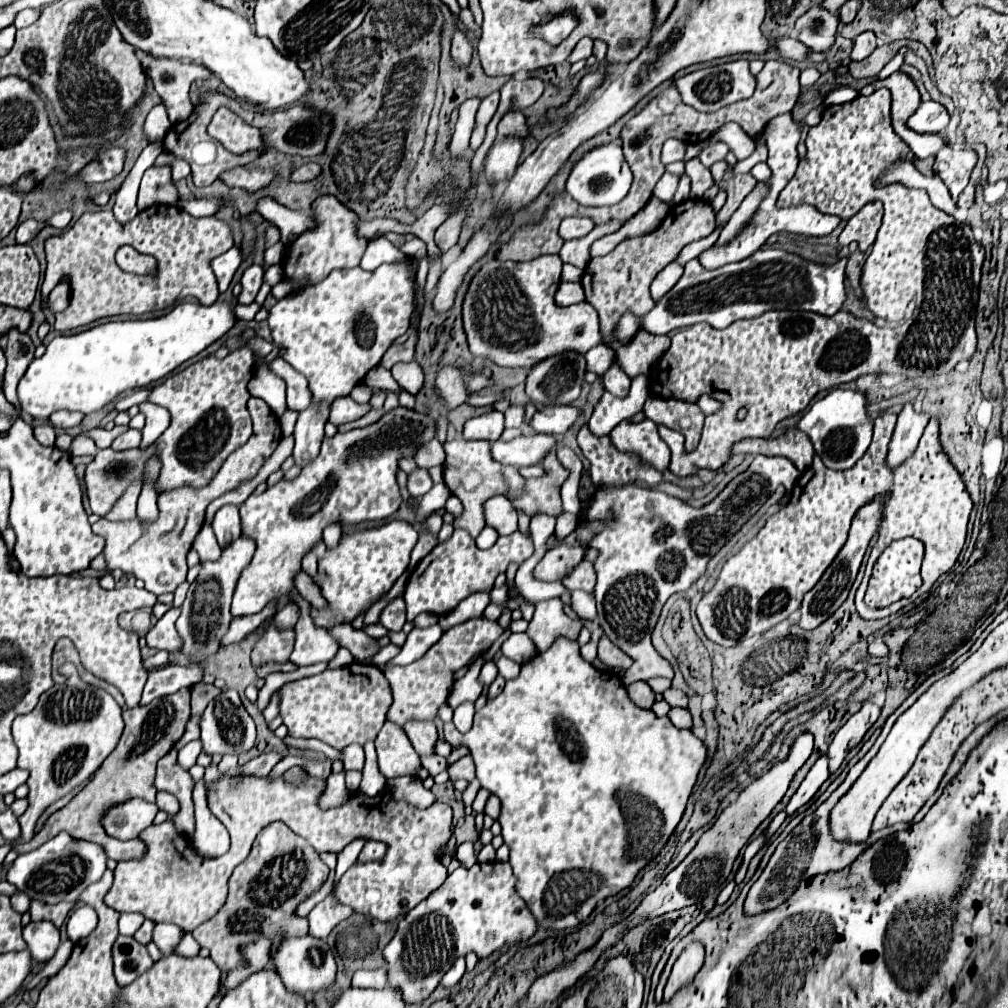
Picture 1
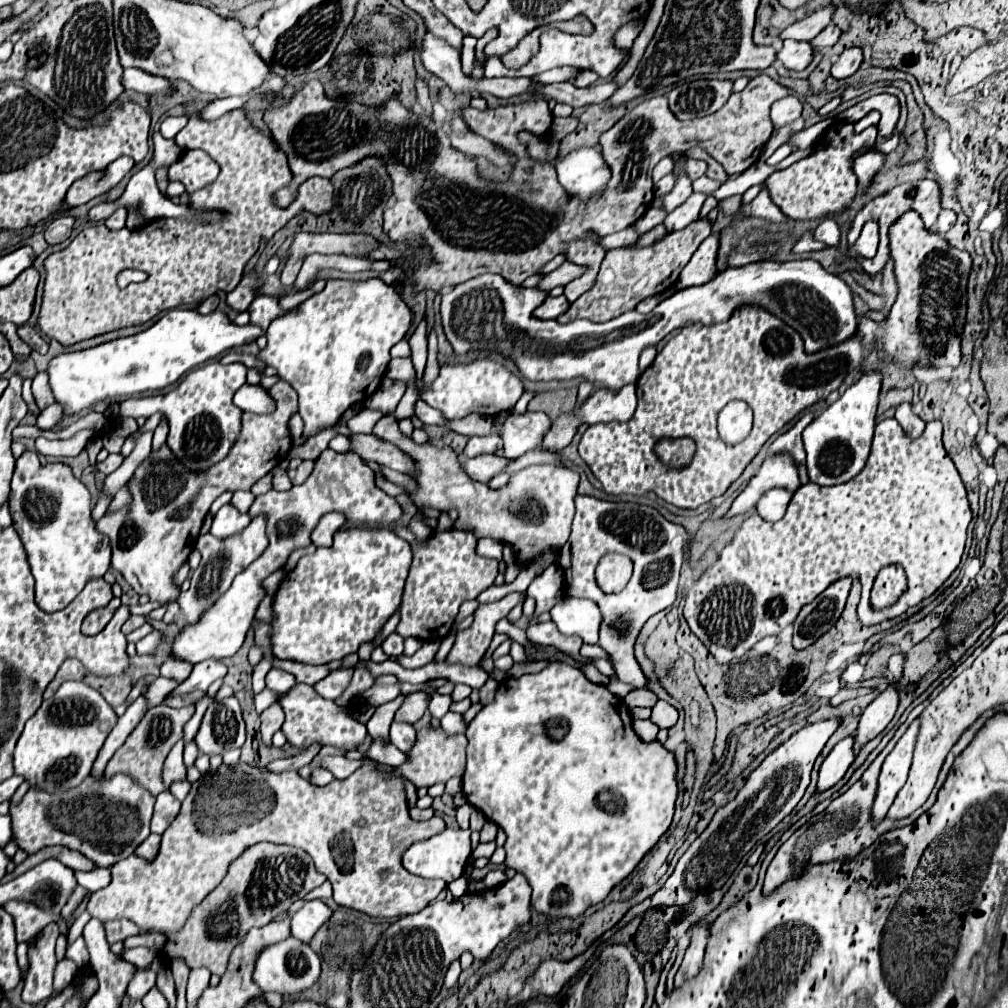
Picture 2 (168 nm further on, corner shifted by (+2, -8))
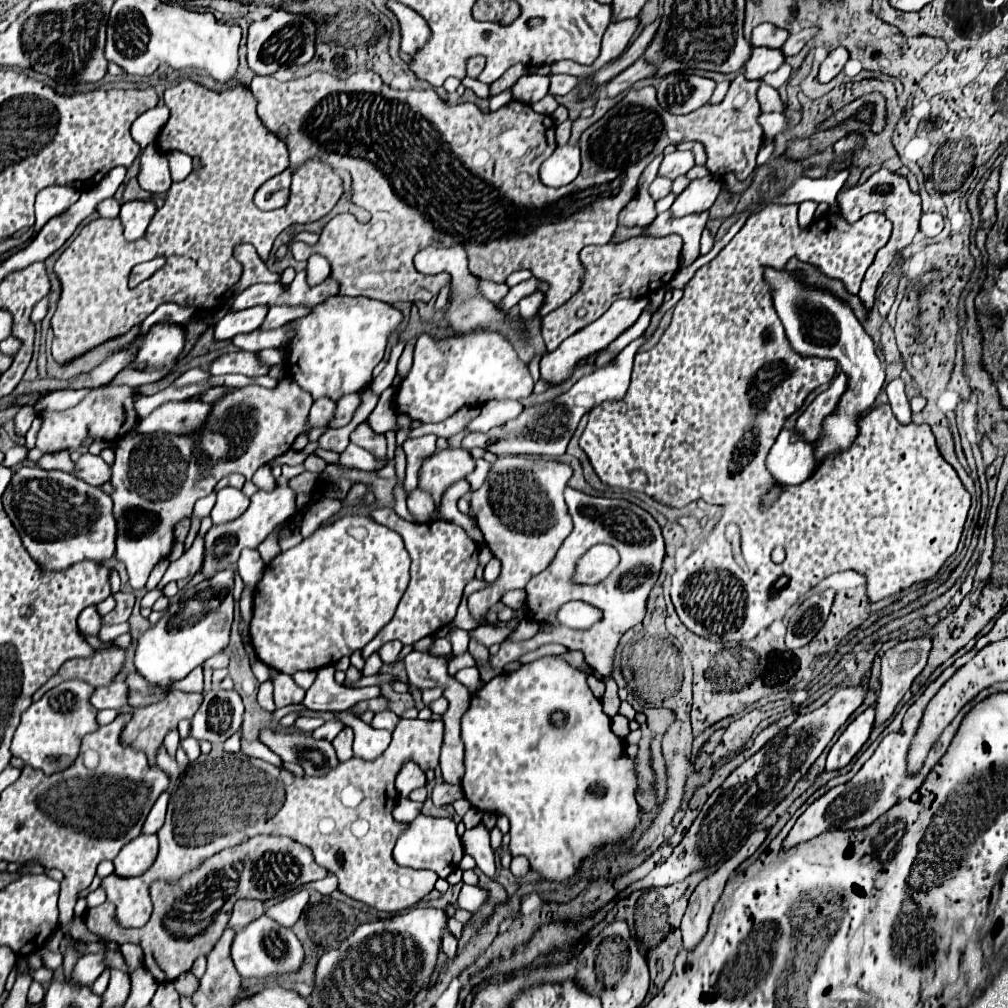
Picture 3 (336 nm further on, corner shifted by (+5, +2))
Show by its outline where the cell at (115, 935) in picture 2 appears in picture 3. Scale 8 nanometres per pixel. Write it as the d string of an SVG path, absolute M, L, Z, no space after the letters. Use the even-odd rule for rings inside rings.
M257 835L251 837L249 841L237 845L237 847L229 847L223 849L219 853L215 853L213 857L209 857L209 861L201 863L199 869L189 871L189 875L181 877L181 881L169 883L169 881L155 881L149 887L151 899L153 899L153 915L149 919L149 923L141 929L119 929L117 933L115 923L113 923L113 903L105 901L99 907L91 907L85 913L85 925L91 933L99 935L99 937L107 937L119 945L123 943L135 943L143 949L143 967L155 977L157 983L167 983L167 981L175 981L181 973L187 973L195 961L195 957L199 955L207 955L211 951L211 947L217 943L217 939L221 937L221 933L225 931L225 925L229 921L229 913L233 909L233 903L245 897L251 899L259 899L259 901L269 901L269 899L283 899L289 897L293 893L299 891L301 885L311 883L311 881L319 881L325 879L329 875L329 871L321 865L315 863L311 851L307 847L303 847L301 843L289 839L289 837L277 837L277 835Z

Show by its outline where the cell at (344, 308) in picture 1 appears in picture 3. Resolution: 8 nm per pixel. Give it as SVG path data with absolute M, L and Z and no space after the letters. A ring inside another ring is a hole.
M343 295L329 297L325 303L313 307L313 311L307 317L293 321L297 325L297 335L285 347L287 351L285 375L293 379L301 389L311 393L313 399L329 397L337 401L341 395L357 393L371 383L371 373L375 365L385 357L387 337L391 331L395 331L401 319L403 319L401 311L383 301L373 301L367 297L343 297Z

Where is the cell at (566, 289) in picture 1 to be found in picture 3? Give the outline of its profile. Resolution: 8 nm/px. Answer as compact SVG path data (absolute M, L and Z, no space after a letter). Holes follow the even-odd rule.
M539 291L531 293L529 297L525 297L525 299L519 303L519 313L521 313L521 317L525 317L525 319L535 317L537 311L539 311L539 307L541 307L541 303L543 303L543 293L539 293Z

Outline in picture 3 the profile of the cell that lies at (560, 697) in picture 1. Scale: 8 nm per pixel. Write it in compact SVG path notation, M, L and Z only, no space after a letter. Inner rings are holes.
M545 655L533 663L523 665L517 671L511 673L501 673L497 677L493 677L487 685L483 685L479 691L475 691L471 695L471 703L469 709L463 713L461 717L461 738L465 743L465 777L463 777L463 795L473 803L475 809L479 811L489 811L489 813L501 813L507 815L511 821L511 843L509 843L509 851L513 857L523 855L529 859L531 867L551 879L551 881L563 881L567 877L571 877L577 869L583 857L591 855L595 851L597 845L603 843L617 843L623 837L627 837L629 833L633 833L635 825L637 825L637 817L639 817L639 805L635 801L635 787L637 787L637 779L635 779L635 771L633 771L633 759L625 755L625 743L623 739L615 737L611 731L611 719L603 713L603 705L599 699L593 697L591 689L587 683L589 673L571 667L563 657L555 657L555 655Z

